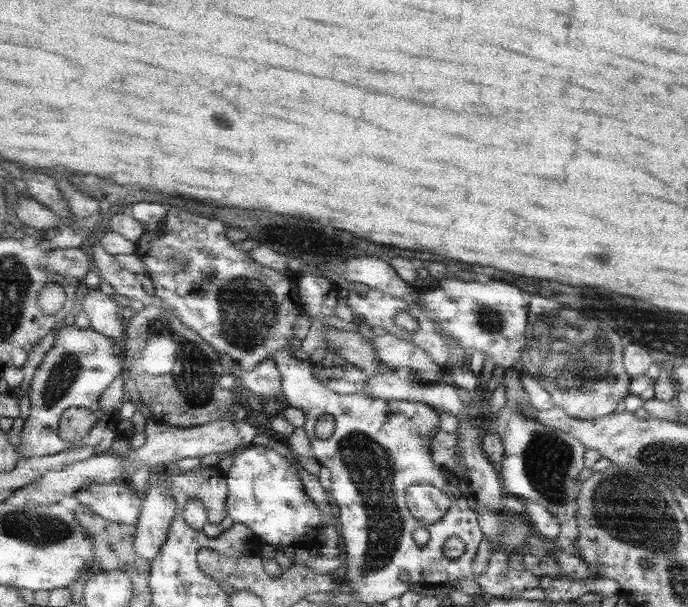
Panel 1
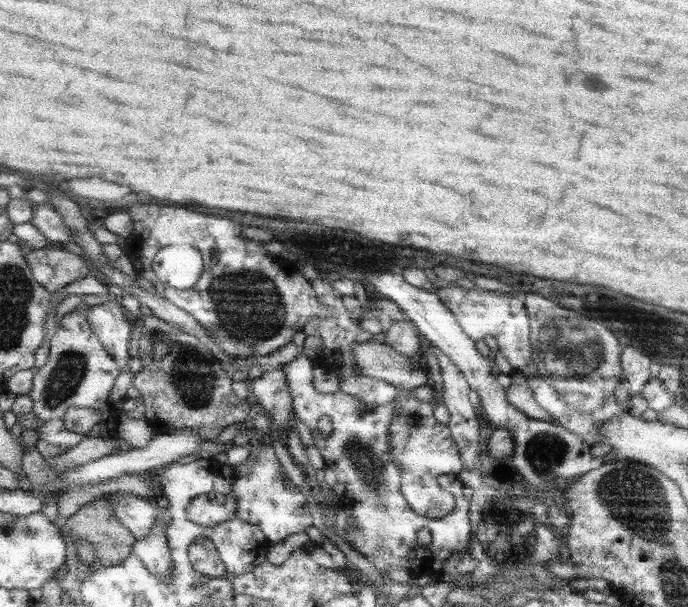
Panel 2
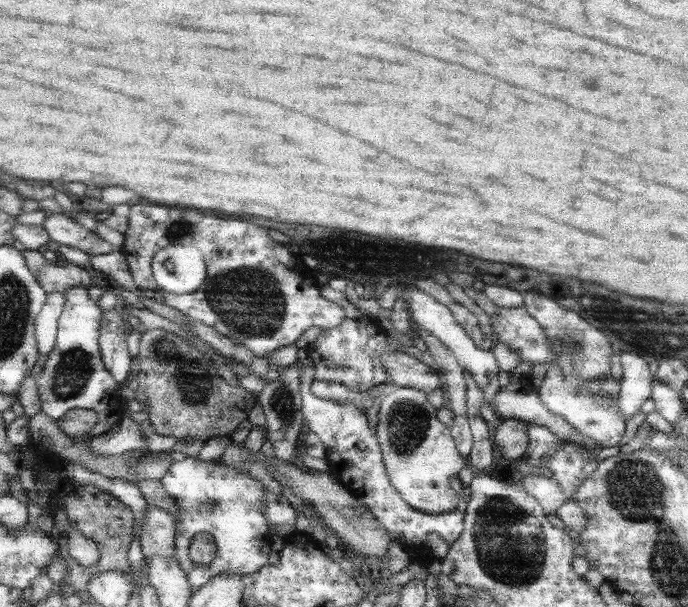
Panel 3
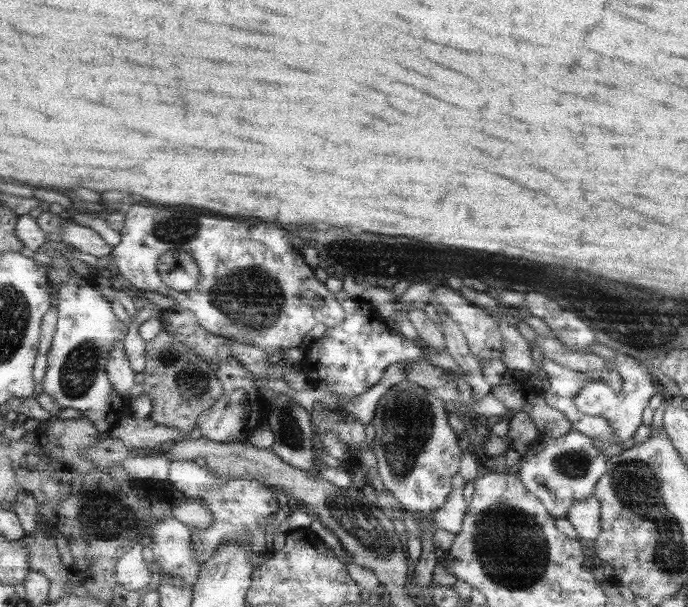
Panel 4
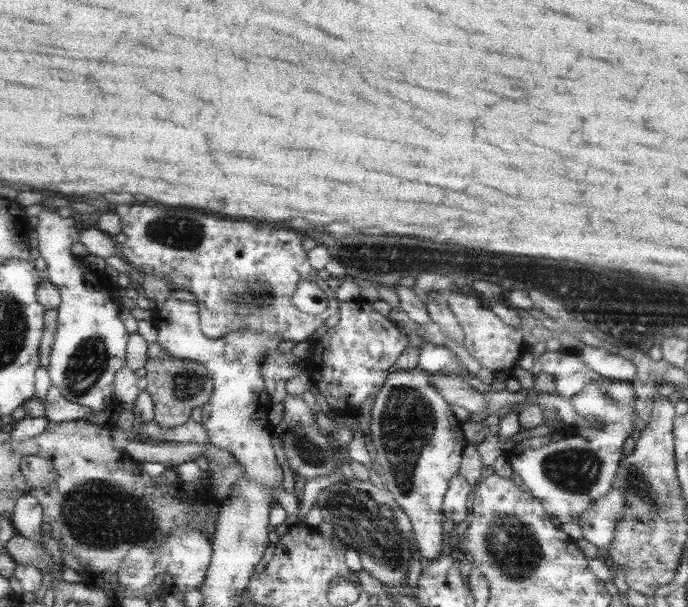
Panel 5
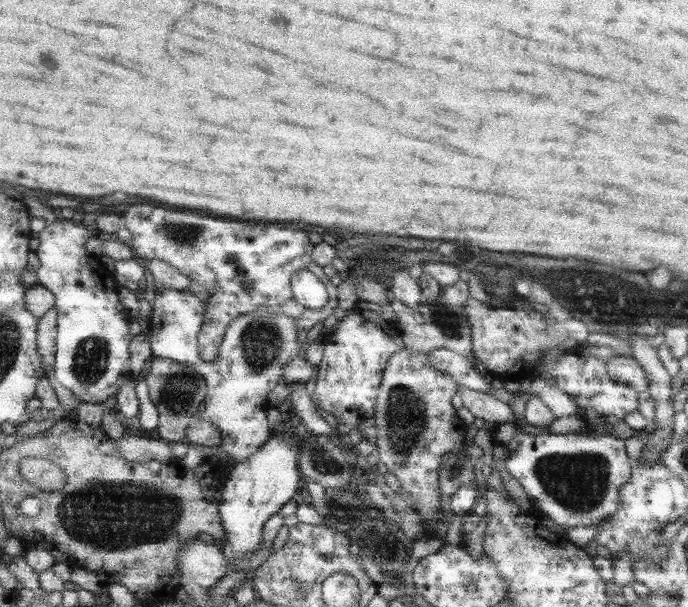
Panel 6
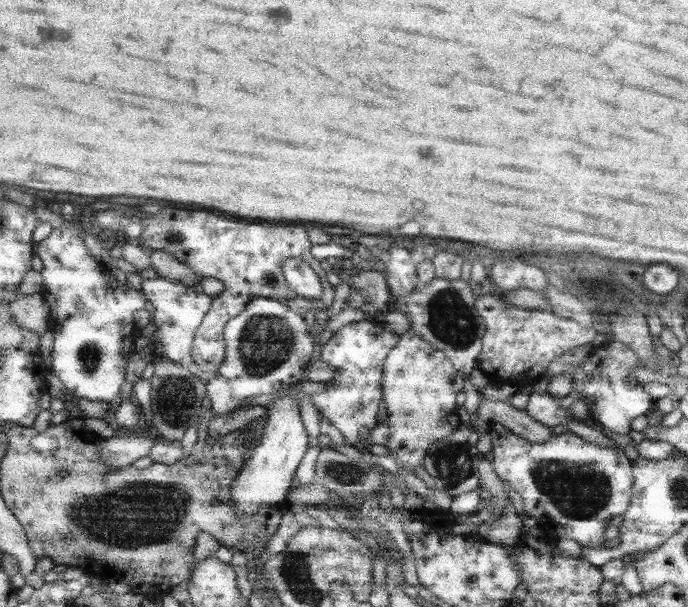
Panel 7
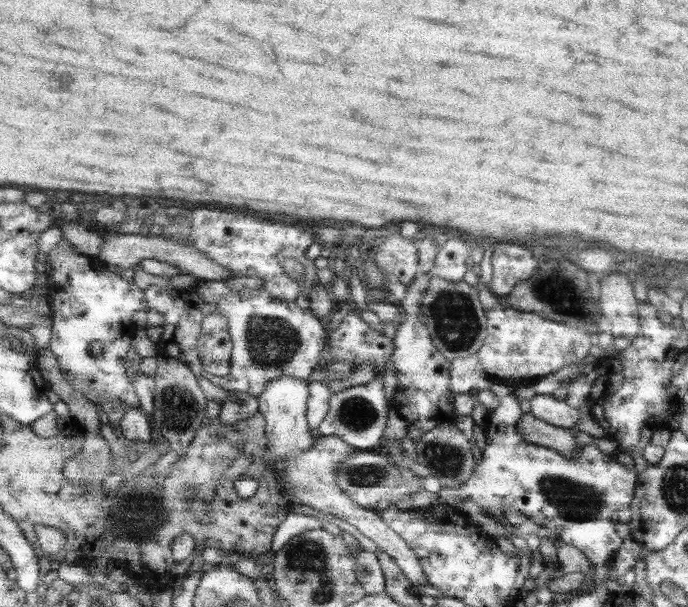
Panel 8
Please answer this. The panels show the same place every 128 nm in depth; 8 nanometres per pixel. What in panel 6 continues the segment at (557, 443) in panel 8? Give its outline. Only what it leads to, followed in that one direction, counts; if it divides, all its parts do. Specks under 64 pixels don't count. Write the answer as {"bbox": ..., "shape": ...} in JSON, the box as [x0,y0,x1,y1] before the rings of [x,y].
{"bbox":[457,385,522,430],"shape":[[[461,385],[457,389],[457,394],[462,397],[463,407],[471,412],[472,416],[475,416],[478,423],[506,424],[506,422],[513,422],[514,426],[521,430],[522,424],[518,424],[512,408],[506,402],[500,402],[494,396],[475,392]]]}

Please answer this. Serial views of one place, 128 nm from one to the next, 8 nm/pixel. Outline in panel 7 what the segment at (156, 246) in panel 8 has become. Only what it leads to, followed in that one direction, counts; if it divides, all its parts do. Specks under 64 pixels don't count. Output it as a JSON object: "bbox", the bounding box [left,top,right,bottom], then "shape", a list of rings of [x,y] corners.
{"bbox":[150,250,205,286],"shape":[[[164,250],[150,252],[154,269],[164,278],[186,286],[197,286],[205,279],[204,276],[197,274],[189,264],[178,259],[174,254],[169,254]]]}

